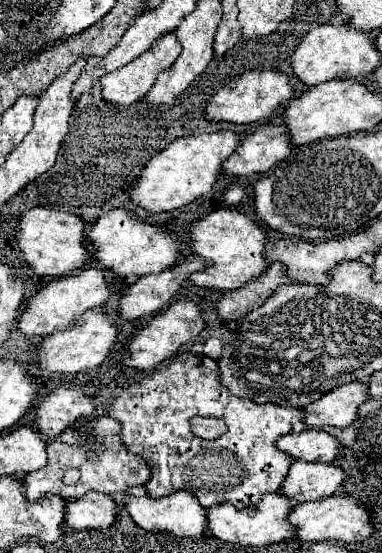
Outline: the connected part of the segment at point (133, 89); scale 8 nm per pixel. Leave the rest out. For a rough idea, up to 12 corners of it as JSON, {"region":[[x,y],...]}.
{"region":[[164,34],[130,64],[100,78],[102,96],[134,104],[180,54]]}

